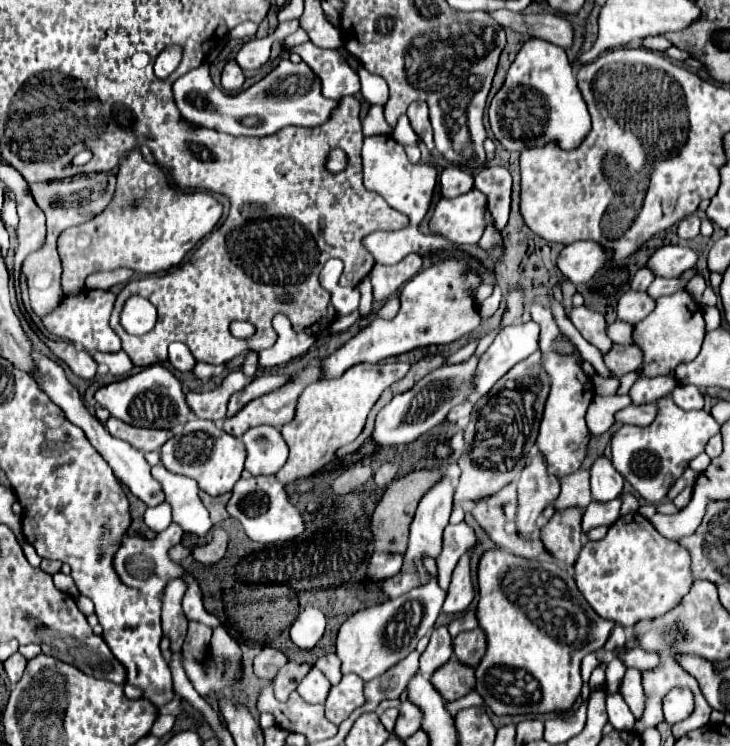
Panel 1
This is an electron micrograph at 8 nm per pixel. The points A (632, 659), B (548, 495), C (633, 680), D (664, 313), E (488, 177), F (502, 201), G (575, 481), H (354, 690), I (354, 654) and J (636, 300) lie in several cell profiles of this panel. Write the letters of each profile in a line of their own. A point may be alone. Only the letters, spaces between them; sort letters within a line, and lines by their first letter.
A
B
C
D
E F
G
H
I
J

